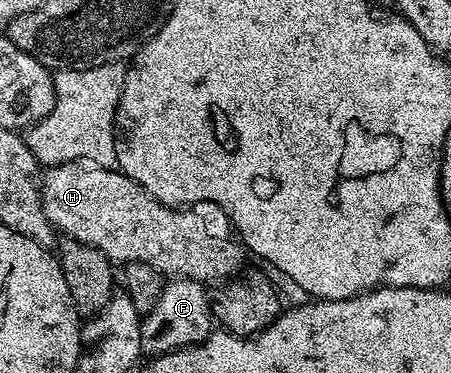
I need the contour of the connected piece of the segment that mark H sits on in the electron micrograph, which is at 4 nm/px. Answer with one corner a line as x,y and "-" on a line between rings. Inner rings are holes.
86,162
49,166
43,171
39,187
44,215
53,227
57,231
62,230
60,232
63,235
82,243
83,246
98,248
113,264
145,262
165,276
193,278
195,282
205,284
211,284
215,278
227,279
233,273
233,259
226,256
217,243
212,242
212,236
203,231
200,224
192,221
186,211
160,205
134,180
120,173
119,169
94,166

